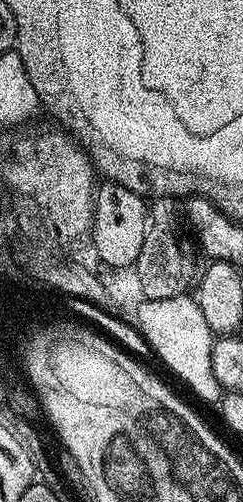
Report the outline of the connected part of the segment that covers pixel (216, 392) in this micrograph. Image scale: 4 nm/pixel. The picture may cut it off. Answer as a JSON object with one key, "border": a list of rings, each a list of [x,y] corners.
{"border":[[[182,294],[171,298],[145,300],[136,309],[136,323],[141,323],[141,332],[149,343],[149,348],[198,396],[207,403],[216,405],[223,395],[223,389],[215,376],[211,354],[215,343],[215,334],[203,318],[196,299],[192,295]]]}

